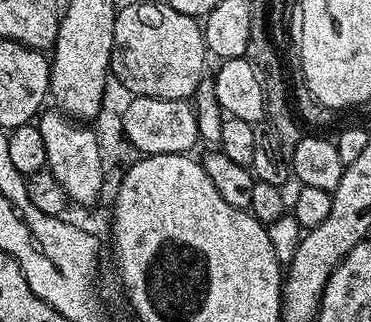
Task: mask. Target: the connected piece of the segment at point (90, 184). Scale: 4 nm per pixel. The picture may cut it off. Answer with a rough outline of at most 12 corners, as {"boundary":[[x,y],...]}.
{"boundary":[[58,111],[37,120],[46,170],[74,203],[103,188],[99,140]]}

